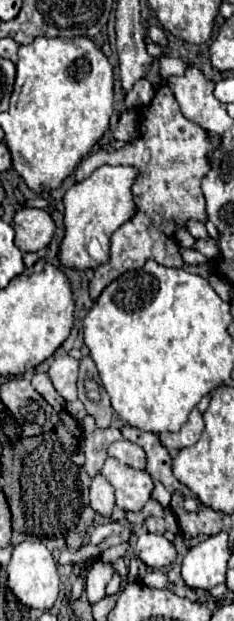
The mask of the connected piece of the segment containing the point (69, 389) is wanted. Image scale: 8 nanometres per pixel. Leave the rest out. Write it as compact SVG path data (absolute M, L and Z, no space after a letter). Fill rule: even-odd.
M56 356L48 368L48 376L56 388L56 392L66 400L76 400L76 382L78 382L78 360L72 356Z

